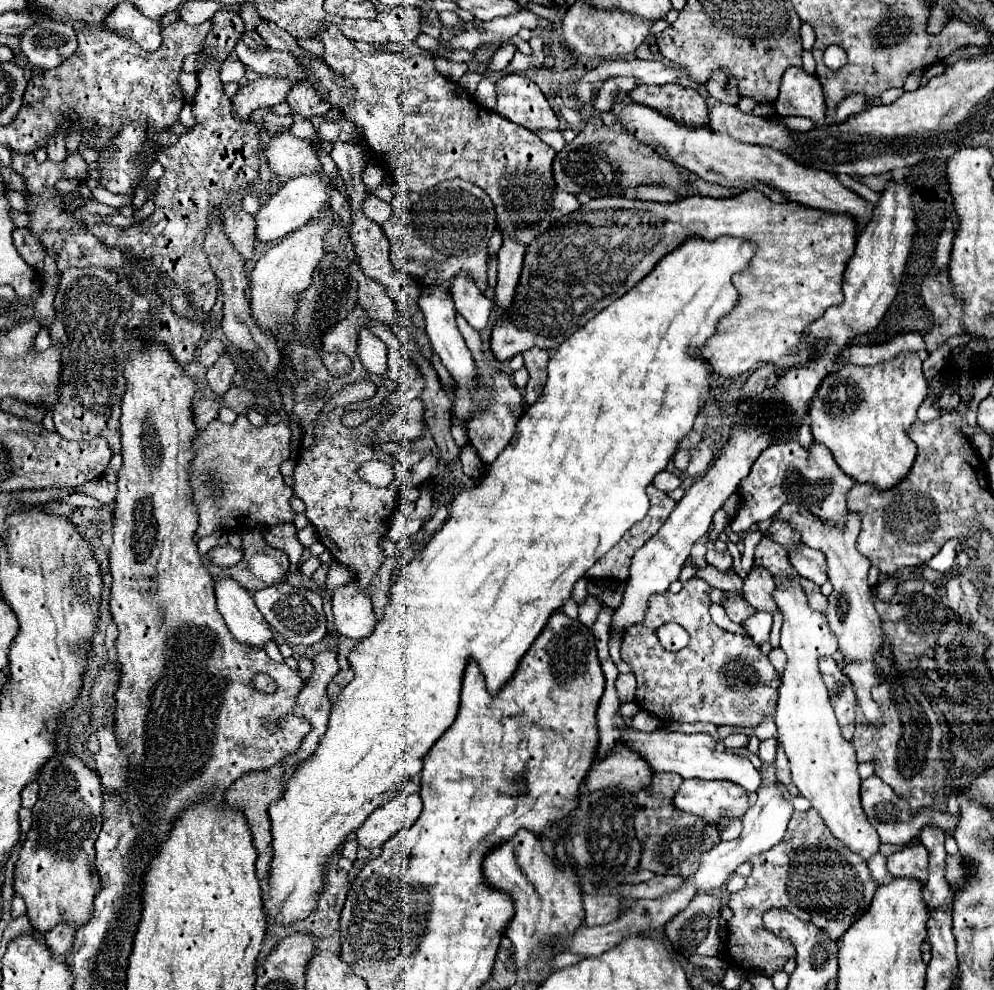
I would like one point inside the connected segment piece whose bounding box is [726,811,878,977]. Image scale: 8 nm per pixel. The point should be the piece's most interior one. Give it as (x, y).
(812, 874)

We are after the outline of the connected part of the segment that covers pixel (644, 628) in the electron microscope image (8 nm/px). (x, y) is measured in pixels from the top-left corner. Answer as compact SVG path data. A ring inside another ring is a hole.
M692 577L684 581L680 593L664 593L652 595L648 615L642 625L628 629L622 641L622 659L634 669L638 679L636 689L636 703L648 711L650 715L658 717L660 721L678 721L678 723L696 723L696 721L710 721L714 725L740 725L740 727L756 727L766 715L774 715L774 705L778 699L778 675L770 665L768 657L760 653L760 647L742 635L734 635L730 631L722 631L710 617L710 585L700 579ZM676 621L690 633L690 643L680 651L666 651L658 637L656 629L664 623Z

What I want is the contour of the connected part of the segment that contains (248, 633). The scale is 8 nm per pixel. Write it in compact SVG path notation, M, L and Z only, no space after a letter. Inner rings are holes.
M216 581L216 601L218 611L222 613L234 639L248 647L260 649L264 649L264 645L272 641L274 633L268 621L260 617L260 611L256 609L252 595L246 589L242 589L236 581Z

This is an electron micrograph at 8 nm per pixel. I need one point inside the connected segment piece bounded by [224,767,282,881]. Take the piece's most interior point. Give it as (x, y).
(253, 792)

